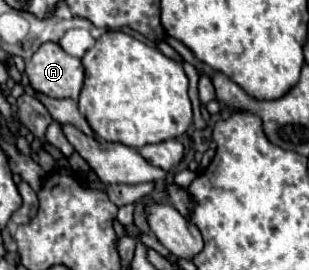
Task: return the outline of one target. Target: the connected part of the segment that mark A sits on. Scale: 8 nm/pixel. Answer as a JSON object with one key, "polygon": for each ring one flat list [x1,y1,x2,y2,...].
{"polygon":[[45,42,27,62,29,84,35,92,49,98,77,100,83,88,83,64,79,58,69,56,59,44]]}

